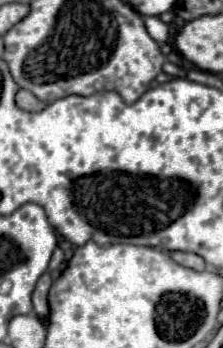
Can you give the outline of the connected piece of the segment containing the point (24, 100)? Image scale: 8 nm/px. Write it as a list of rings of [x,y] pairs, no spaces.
[[[21,89],[17,93],[17,105],[21,109],[25,109],[25,111],[41,111],[41,109],[45,109],[45,103],[41,99],[37,99],[33,93],[25,91],[25,89]]]

